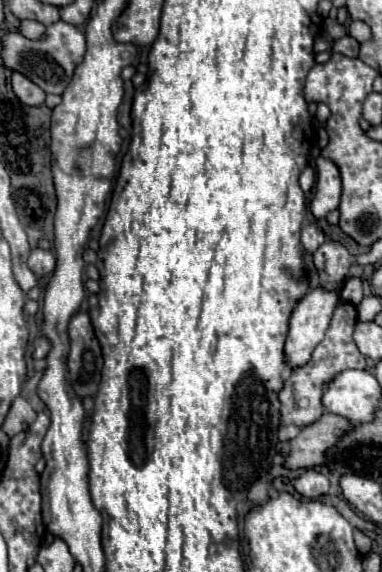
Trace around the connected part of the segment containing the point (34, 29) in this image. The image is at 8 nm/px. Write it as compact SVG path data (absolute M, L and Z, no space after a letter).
M21 20L21 32L23 32L23 36L37 40L45 32L45 26L37 20Z

